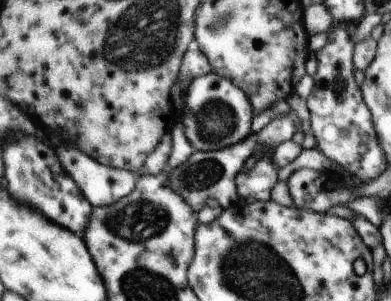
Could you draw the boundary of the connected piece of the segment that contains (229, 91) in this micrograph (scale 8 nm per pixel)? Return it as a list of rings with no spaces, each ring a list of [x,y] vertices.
[[[214,72],[192,80],[184,98],[183,114],[184,134],[196,151],[222,150],[252,133],[254,110],[248,96],[230,78],[222,78]]]

